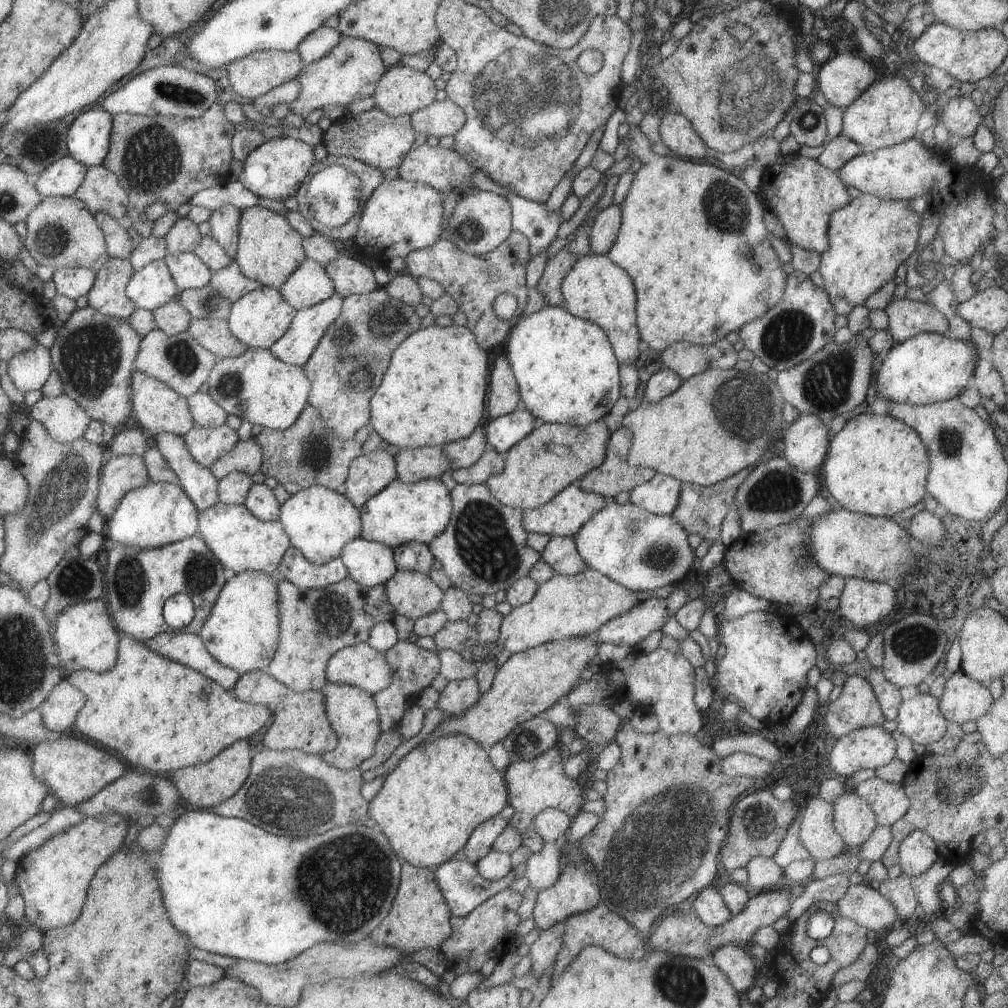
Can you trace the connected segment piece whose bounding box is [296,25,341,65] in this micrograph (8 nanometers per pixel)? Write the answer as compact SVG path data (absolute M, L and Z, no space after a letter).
M321 25L299 42L296 51L303 64L306 65L325 56L339 42L340 38L341 34L336 29Z

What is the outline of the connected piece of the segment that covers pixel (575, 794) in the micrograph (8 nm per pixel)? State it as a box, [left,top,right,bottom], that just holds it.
[502,747,581,834]

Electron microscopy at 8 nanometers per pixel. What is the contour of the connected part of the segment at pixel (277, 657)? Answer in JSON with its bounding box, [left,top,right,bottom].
[264,577,395,692]

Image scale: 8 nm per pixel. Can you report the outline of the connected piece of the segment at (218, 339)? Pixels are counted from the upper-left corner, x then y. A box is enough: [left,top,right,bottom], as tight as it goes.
[187,318,248,359]

